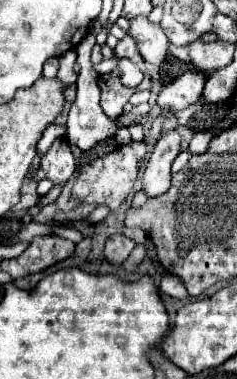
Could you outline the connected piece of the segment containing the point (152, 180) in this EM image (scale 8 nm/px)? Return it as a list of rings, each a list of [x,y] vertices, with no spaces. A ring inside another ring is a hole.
[[[175,129],[165,131],[153,147],[143,175],[143,189],[149,197],[157,197],[171,187],[171,163],[179,155],[179,151],[181,135]]]

